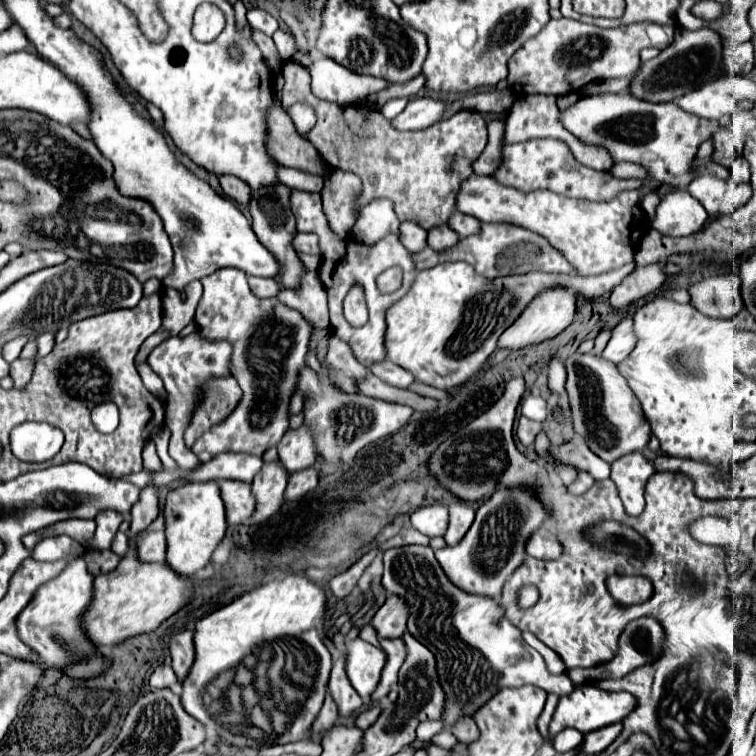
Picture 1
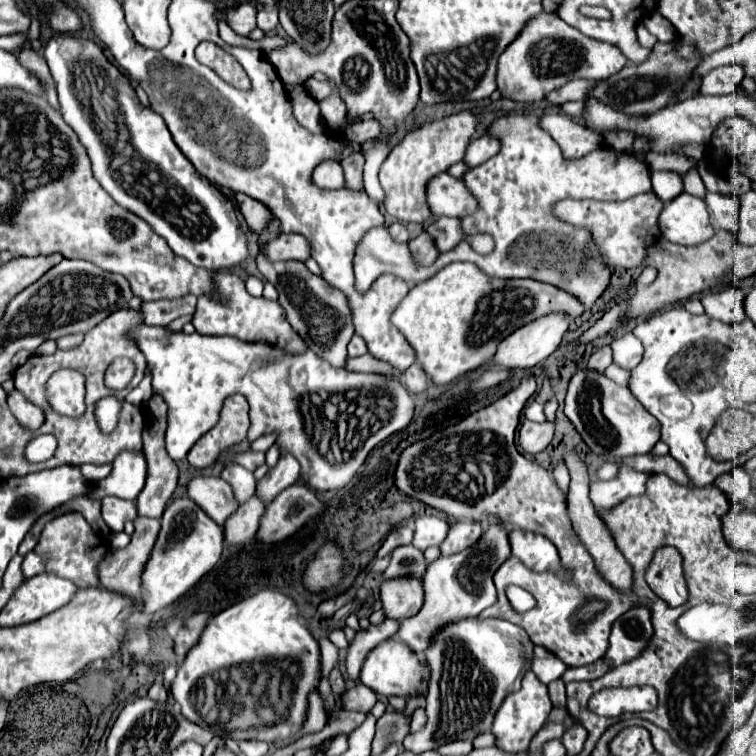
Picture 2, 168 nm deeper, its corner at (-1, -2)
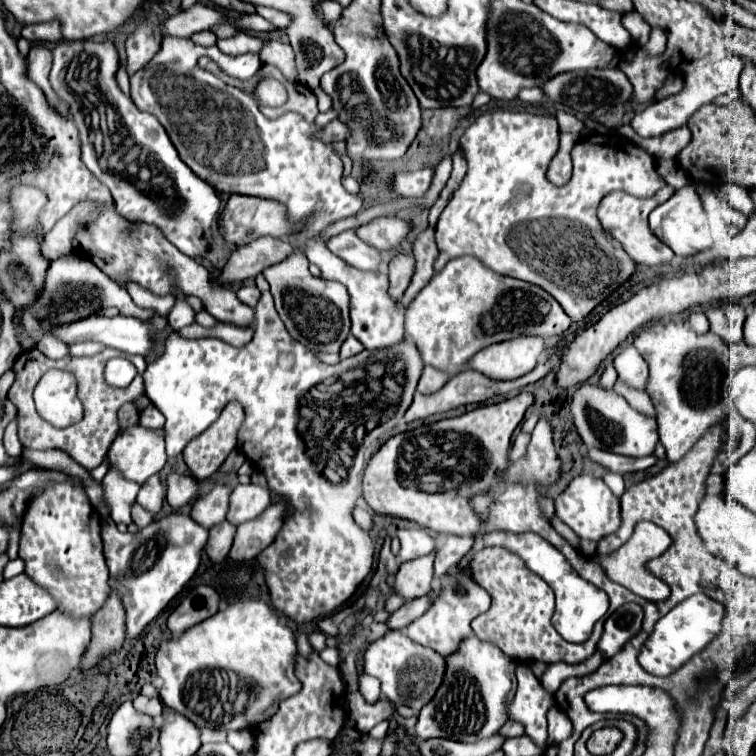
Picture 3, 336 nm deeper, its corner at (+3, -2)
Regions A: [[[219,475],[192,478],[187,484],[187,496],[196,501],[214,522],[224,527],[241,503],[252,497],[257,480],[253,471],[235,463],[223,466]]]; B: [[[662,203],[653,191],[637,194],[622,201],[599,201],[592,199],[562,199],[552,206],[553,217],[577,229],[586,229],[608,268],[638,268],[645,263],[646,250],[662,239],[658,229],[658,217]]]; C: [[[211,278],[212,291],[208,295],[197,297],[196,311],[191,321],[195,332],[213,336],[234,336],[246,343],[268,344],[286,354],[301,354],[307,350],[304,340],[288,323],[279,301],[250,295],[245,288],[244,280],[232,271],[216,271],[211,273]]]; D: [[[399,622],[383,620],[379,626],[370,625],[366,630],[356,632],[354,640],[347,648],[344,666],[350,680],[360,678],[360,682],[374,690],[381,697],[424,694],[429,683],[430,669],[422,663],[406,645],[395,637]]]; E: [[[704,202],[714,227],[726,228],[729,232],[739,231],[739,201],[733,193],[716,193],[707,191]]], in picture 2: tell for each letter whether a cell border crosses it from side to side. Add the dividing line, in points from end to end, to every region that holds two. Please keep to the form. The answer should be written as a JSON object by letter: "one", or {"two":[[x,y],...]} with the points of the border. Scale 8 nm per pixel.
{"A":{"two":[[219,477],[231,486],[240,503]]},"B":"one","C":"one","D":{"two":[[394,637],[391,636],[384,639],[365,655],[358,672],[359,677]]},"E":"one"}

